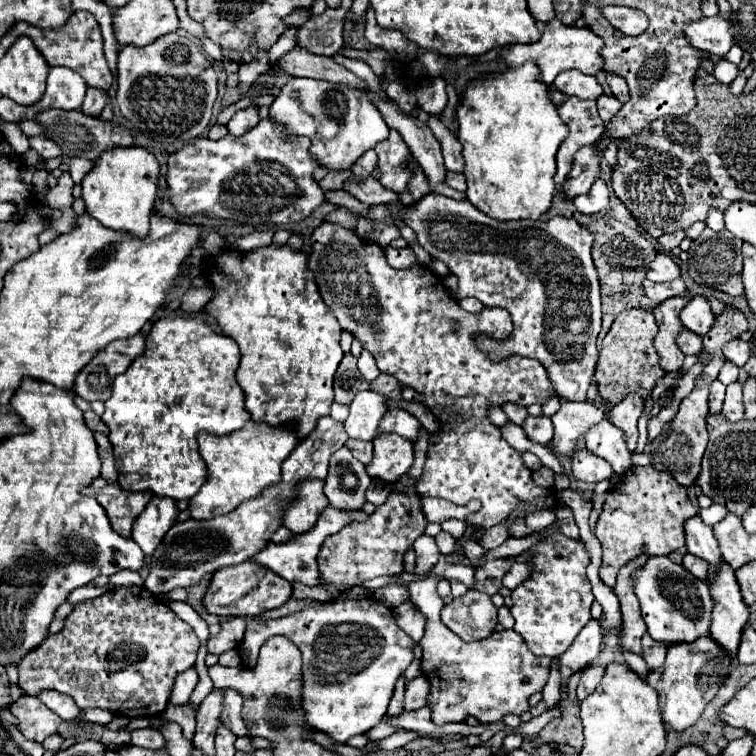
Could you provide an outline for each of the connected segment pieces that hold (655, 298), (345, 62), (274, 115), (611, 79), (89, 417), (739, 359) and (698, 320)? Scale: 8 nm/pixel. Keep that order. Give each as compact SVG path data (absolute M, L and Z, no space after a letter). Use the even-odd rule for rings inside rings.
M645 279L643 281L643 291L653 303L663 303L669 297L683 295L687 289L685 289L683 279L675 279L675 281L667 281L667 283L651 283L651 281Z
M338 53L332 57L337 63L343 65L345 68L349 69L352 73L357 75L357 77L363 79L369 89L379 93L379 95L385 97L384 91L380 87L380 77L376 76L371 68L360 60L350 59L345 56L341 56Z
M295 77L279 91L271 103L271 121L283 129L281 135L285 139L311 139L309 153L317 159L317 165L327 171L351 169L365 151L373 149L389 135L389 127L383 123L379 109L367 99L367 95L363 95L363 91L303 77Z
M609 73L609 75L607 75L607 85L609 85L609 89L613 91L613 95L615 95L621 103L627 103L627 99L629 99L629 87L627 87L627 83L625 83L623 77Z
M85 411L83 413L83 419L85 419L85 425L91 429L91 431L99 431L103 435L109 435L107 431L107 425L101 421L101 417L97 417L93 411Z
M733 339L733 341L729 341L729 343L723 345L725 359L731 361L731 363L735 363L737 367L743 367L747 363L749 353L751 353L749 351L749 345L743 339Z
M695 295L681 311L681 323L685 329L697 333L697 335L707 335L707 331L713 327L715 323L715 315L711 313L709 301L703 295Z

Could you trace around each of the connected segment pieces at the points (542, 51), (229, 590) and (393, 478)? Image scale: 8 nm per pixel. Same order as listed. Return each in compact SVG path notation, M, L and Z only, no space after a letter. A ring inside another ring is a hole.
M553 19L541 39L533 45L511 45L511 47L503 47L499 57L507 63L507 67L517 67L517 65L523 65L525 61L535 61L537 67L541 69L541 75L539 75L539 81L545 83L545 85L551 85L555 81L555 77L561 73L561 71L567 71L567 69L577 69L585 75L597 75L601 69L603 69L603 59L599 55L599 47L603 47L603 41L591 31L591 29L585 29L585 27L567 27L563 23L559 23L559 19Z
M243 561L239 565L215 571L201 603L209 613L219 617L255 617L269 609L281 607L285 601L289 601L289 597L291 597L291 583L287 583L283 577L279 577L277 573L255 561Z
M379 435L373 441L373 447L373 459L369 465L365 465L371 479L393 485L413 465L413 443L401 439L401 435Z

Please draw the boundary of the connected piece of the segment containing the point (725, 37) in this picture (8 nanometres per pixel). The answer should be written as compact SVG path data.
M701 17L697 21L691 21L685 25L685 37L691 47L711 53L711 55L723 55L731 49L731 33L729 23L721 17Z

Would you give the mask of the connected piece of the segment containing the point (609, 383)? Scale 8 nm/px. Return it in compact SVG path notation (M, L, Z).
M627 309L617 315L609 333L603 339L595 377L593 377L599 397L605 403L617 405L629 393L637 393L643 399L651 395L651 391L657 385L657 379L665 375L663 367L659 365L659 355L653 347L655 335L657 335L657 323L655 323L653 313L645 309Z

